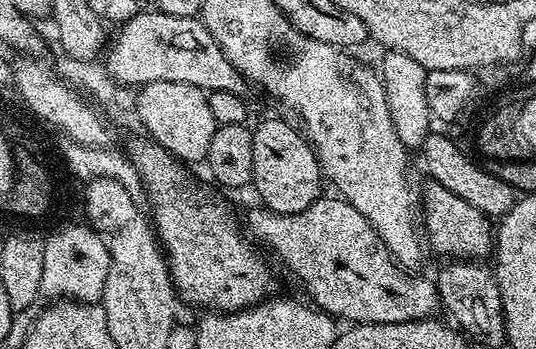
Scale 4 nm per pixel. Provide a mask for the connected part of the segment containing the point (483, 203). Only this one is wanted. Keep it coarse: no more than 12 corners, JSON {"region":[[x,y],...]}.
{"region":[[439,131],[424,140],[435,184],[489,219],[505,217],[518,194],[475,165]]}

